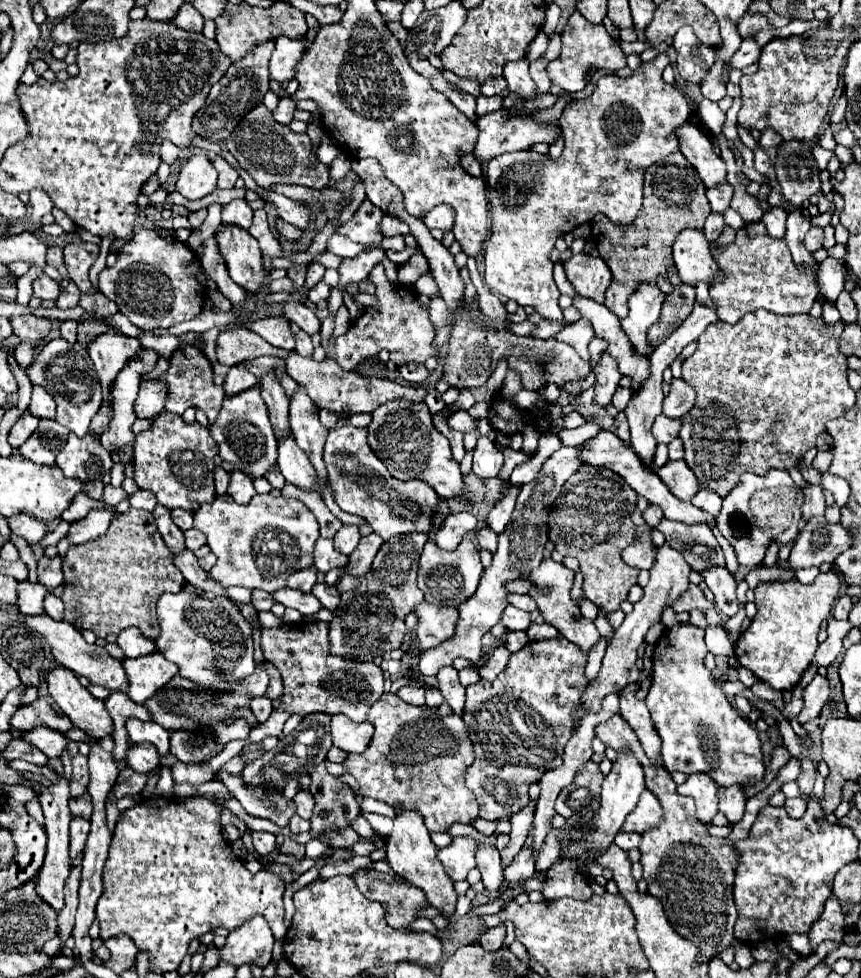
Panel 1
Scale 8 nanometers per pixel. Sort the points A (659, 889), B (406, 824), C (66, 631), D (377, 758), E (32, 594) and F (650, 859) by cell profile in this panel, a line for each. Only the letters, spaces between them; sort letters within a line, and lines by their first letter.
A F
B
C
D
E

